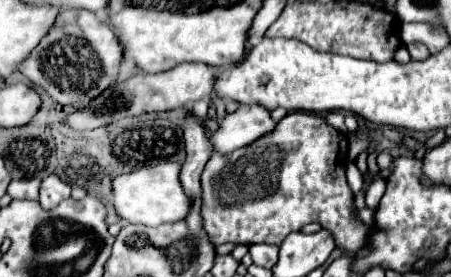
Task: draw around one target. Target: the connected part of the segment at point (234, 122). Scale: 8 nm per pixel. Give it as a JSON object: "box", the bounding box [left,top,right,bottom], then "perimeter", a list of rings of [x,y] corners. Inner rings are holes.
{"box":[210,105,274,155],"perimeter":[[[240,105],[234,113],[228,113],[220,127],[212,133],[210,143],[214,153],[228,155],[244,145],[250,145],[262,133],[270,133],[274,129],[274,121],[270,113],[260,105]]]}

